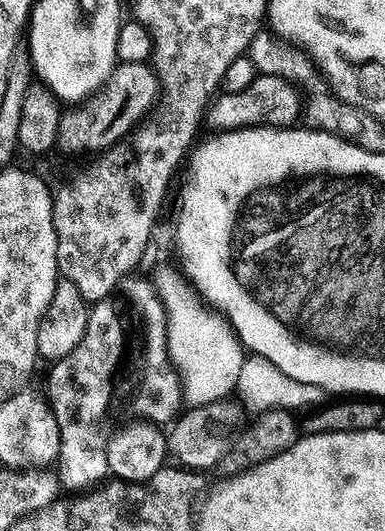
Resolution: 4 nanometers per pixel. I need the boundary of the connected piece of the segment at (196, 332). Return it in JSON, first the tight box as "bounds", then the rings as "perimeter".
{"bounds":[153,269,245,406],"perimeter":[[[178,269],[175,270],[161,271],[153,283],[167,313],[170,359],[177,364],[177,370],[182,378],[182,388],[191,406],[224,401],[238,384],[245,347],[222,313],[208,306],[200,298],[198,290]]]}

